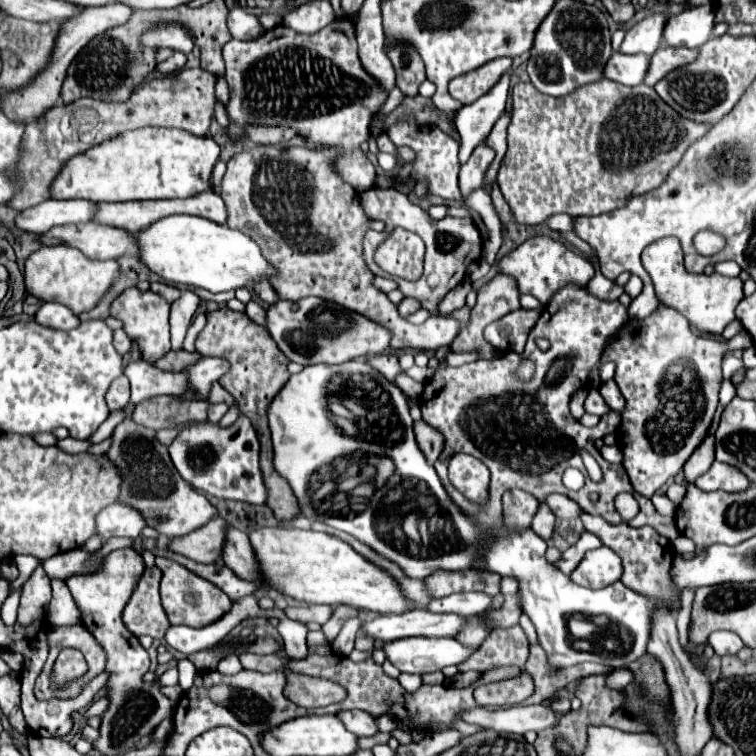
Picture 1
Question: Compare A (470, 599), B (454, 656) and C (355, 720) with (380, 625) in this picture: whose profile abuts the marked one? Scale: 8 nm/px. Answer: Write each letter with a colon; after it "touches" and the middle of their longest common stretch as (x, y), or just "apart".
A: touches (445, 613)
B: touches (418, 636)
C: apart

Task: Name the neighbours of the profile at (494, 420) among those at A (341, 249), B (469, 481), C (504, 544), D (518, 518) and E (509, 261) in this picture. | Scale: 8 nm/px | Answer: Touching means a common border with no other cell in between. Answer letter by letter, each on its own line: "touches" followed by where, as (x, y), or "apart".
A: touches (442, 346)
B: touches (475, 458)
C: touches (499, 533)
D: touches (512, 490)
E: touches (569, 283)

